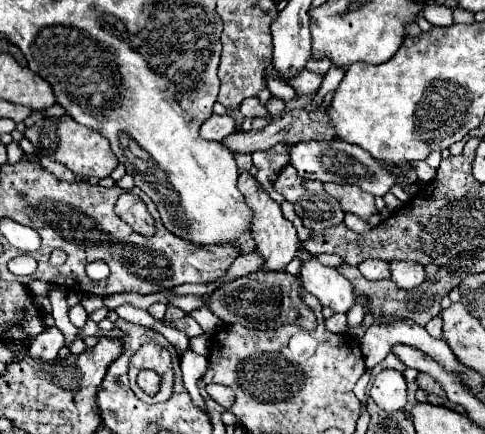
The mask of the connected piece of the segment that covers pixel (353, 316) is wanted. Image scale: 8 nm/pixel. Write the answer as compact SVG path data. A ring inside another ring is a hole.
M356 302L356 306L354 306L346 316L348 316L348 328L346 328L346 332L350 332L352 328L356 328L356 326L362 322L362 316L364 316L362 304L360 304L360 302Z

